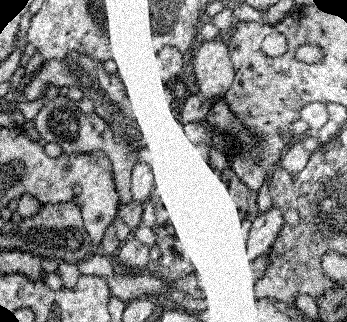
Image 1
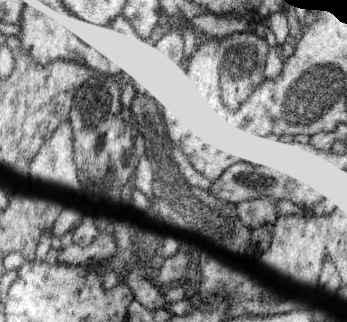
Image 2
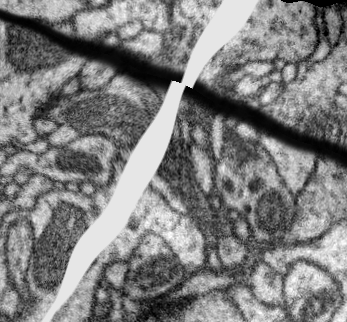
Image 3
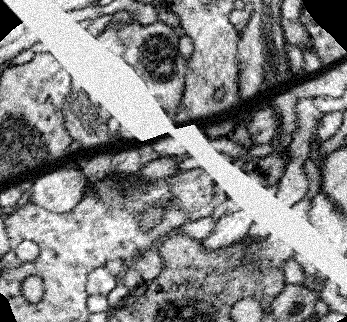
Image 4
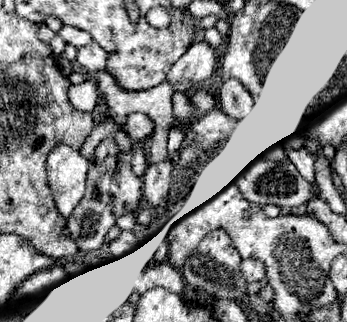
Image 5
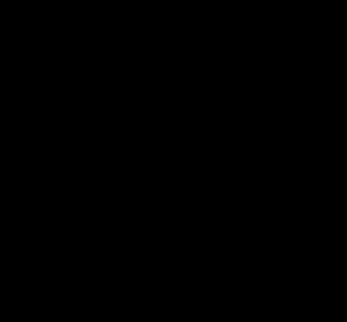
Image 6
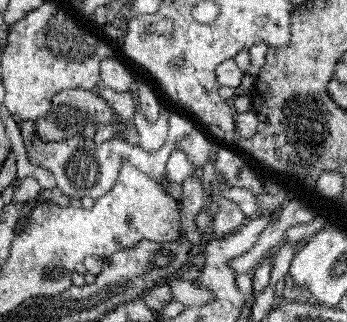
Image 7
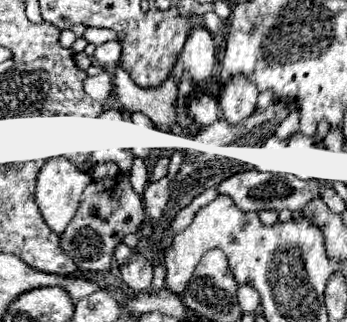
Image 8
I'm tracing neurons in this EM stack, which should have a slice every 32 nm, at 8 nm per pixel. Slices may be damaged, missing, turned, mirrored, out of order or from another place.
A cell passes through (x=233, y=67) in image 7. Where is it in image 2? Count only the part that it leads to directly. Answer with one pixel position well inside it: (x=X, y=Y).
(x=84, y=233)

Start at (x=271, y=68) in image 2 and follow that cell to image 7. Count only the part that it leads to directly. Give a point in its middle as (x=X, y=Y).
(x=94, y=264)

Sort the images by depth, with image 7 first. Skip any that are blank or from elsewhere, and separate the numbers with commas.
7, 4, 1, 5, 8, 3, 2

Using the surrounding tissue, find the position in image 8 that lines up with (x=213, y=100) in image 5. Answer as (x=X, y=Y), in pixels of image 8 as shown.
(x=215, y=110)

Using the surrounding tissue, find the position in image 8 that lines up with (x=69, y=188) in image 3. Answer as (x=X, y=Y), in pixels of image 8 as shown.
(x=287, y=219)

